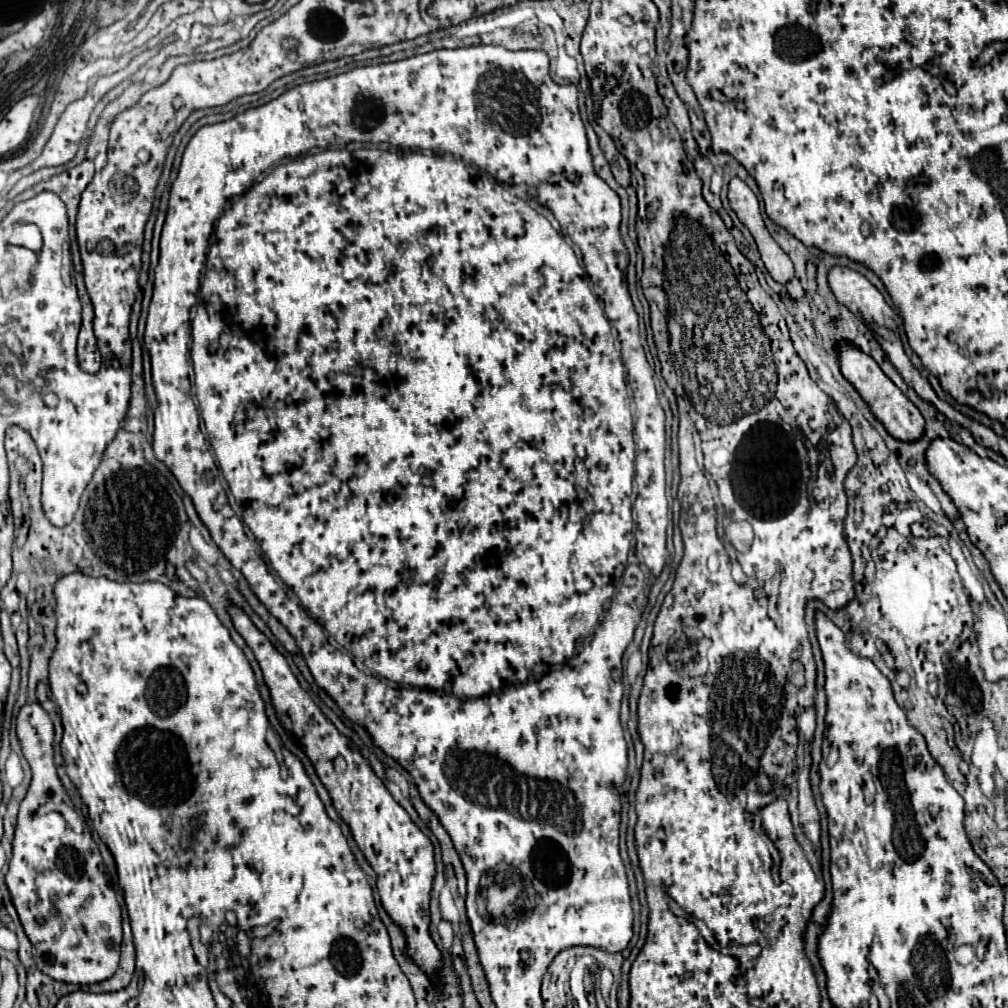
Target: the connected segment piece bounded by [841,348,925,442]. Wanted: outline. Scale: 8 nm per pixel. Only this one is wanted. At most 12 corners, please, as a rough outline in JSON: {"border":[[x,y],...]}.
{"border":[[841,348],[841,372],[887,432],[925,434],[925,418],[857,348]]}

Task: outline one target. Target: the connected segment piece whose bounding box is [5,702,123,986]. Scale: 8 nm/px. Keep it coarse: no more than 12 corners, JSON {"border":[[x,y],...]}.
{"border":[[17,716],[32,780],[7,888],[35,962],[95,984],[120,961],[121,906],[71,802],[53,722]]}

